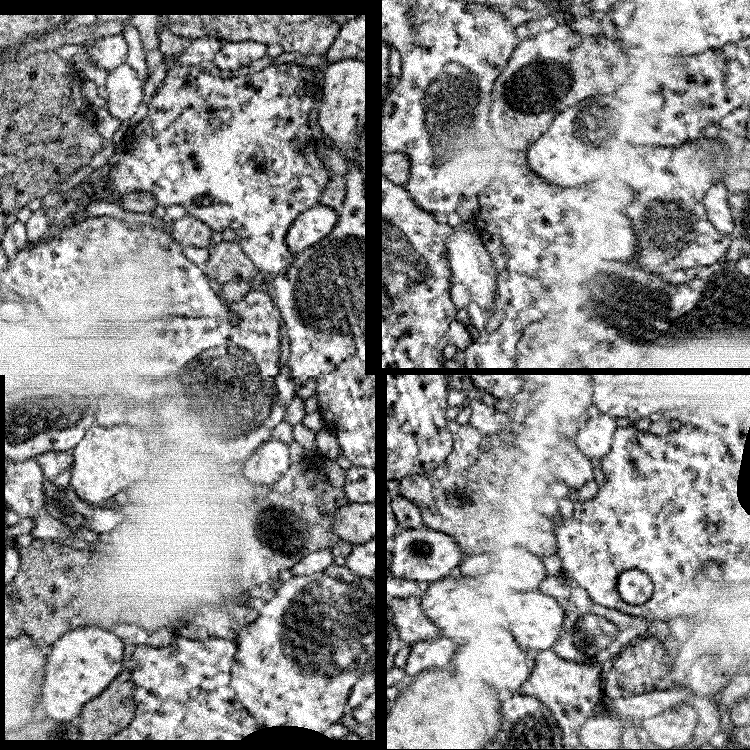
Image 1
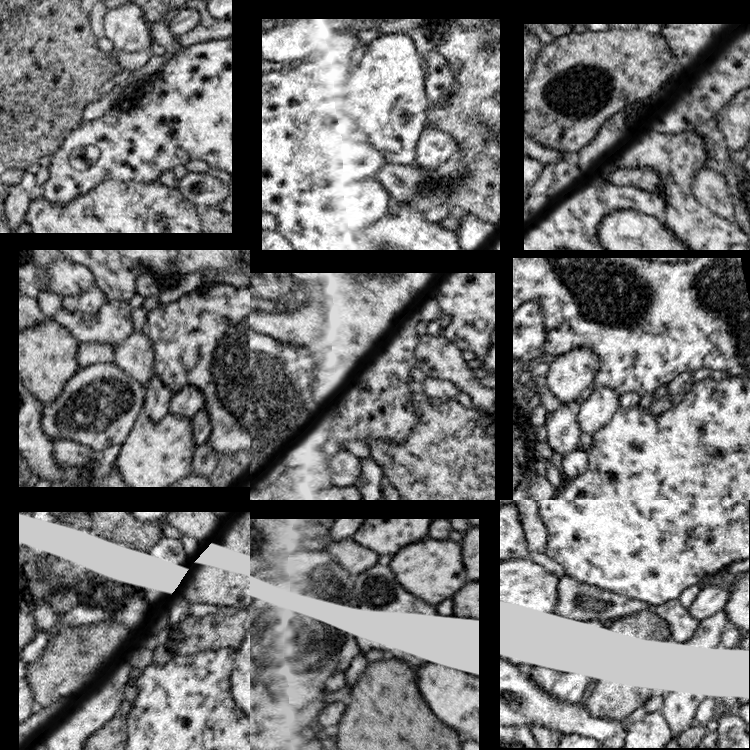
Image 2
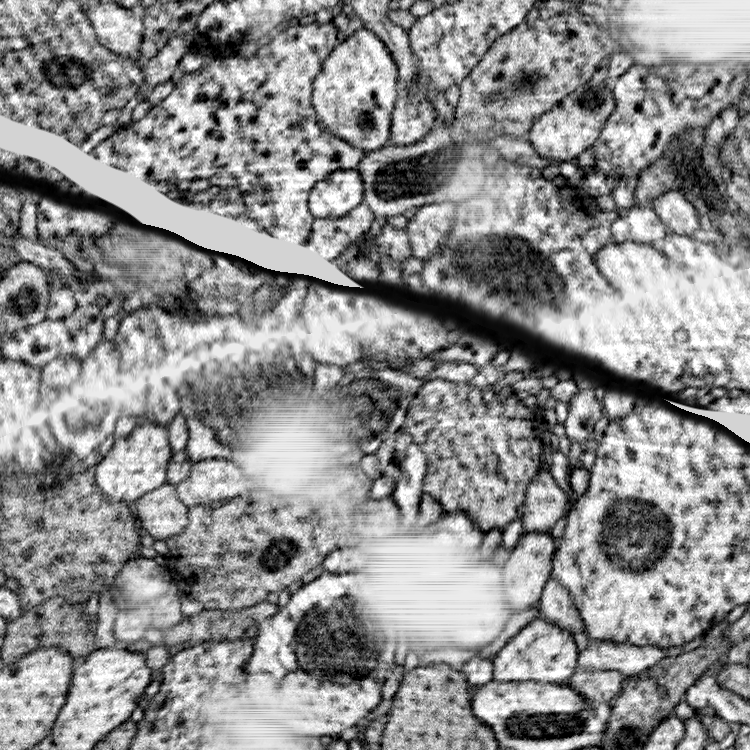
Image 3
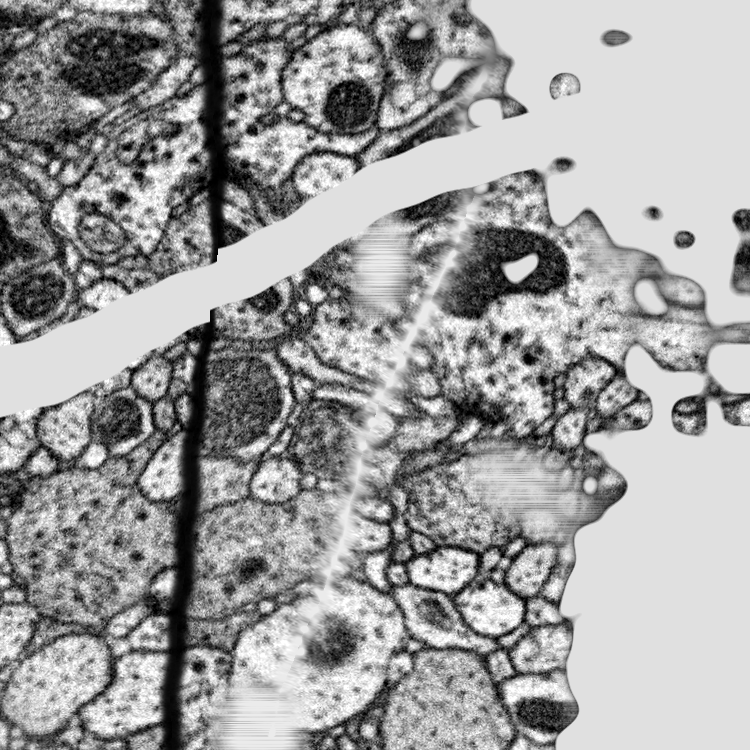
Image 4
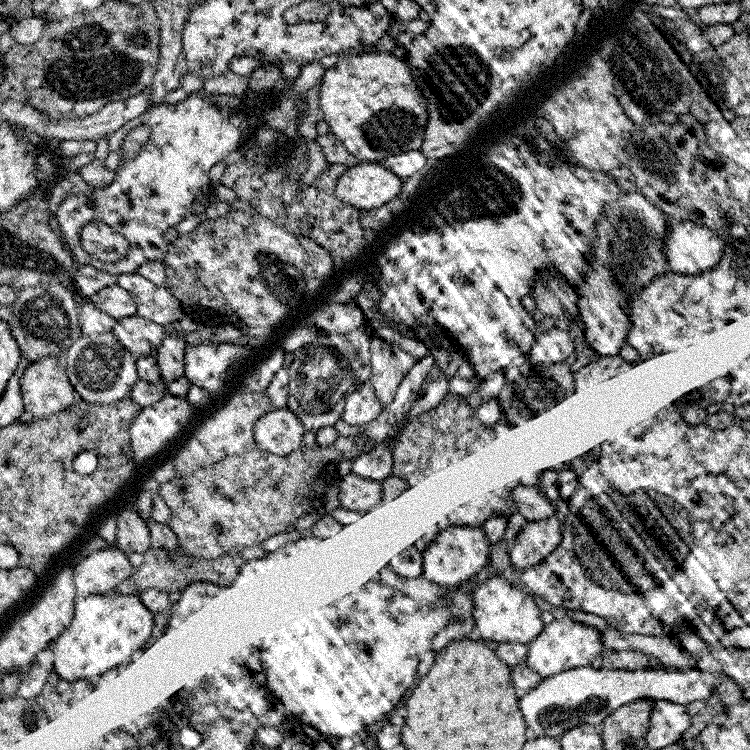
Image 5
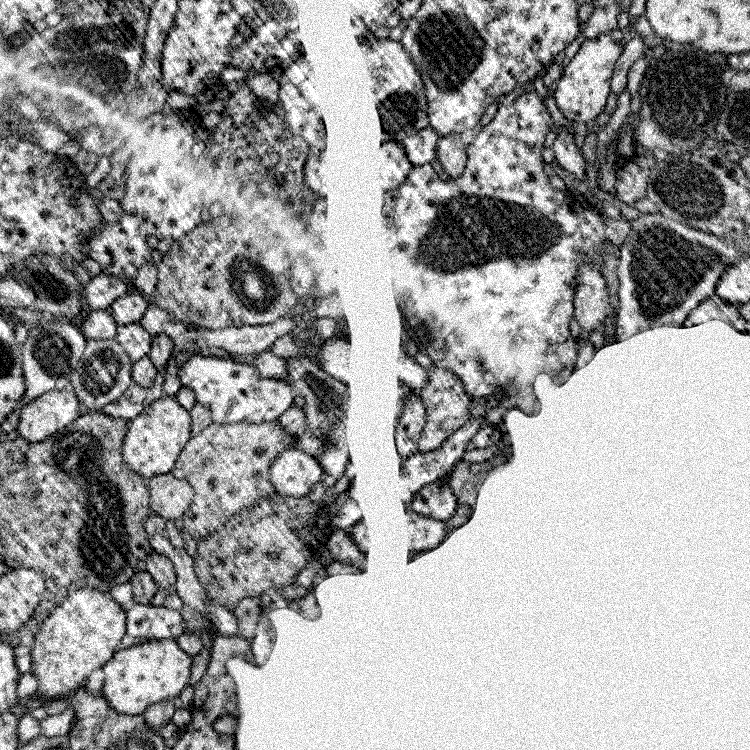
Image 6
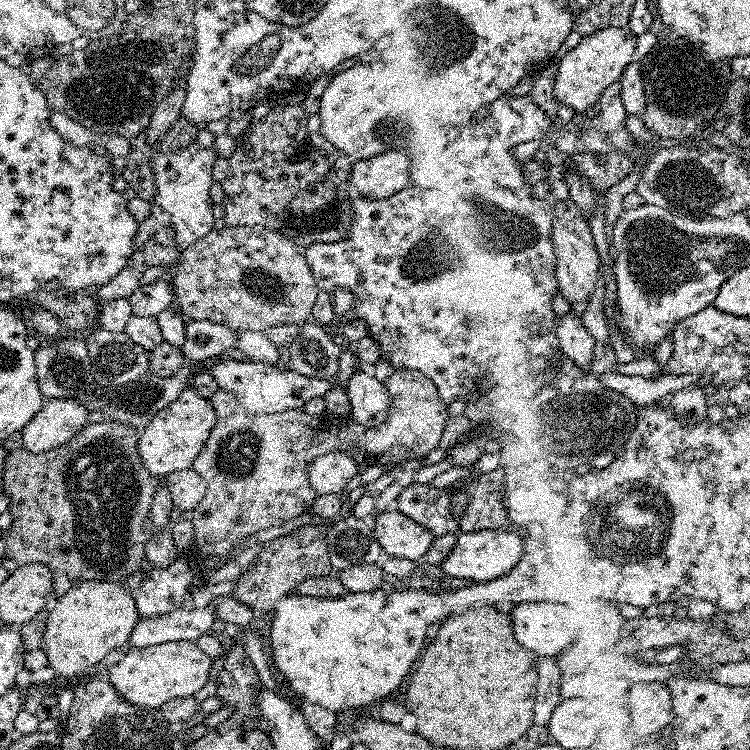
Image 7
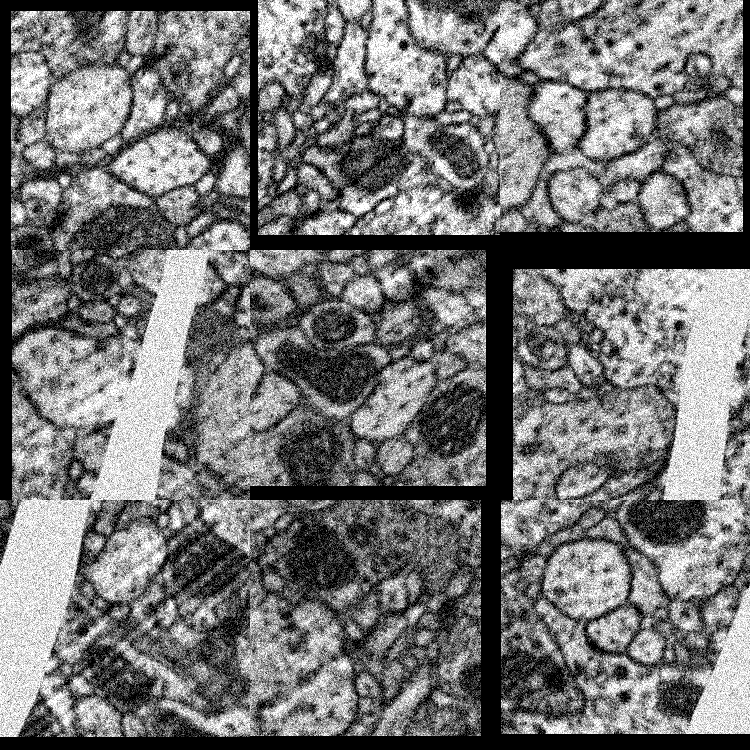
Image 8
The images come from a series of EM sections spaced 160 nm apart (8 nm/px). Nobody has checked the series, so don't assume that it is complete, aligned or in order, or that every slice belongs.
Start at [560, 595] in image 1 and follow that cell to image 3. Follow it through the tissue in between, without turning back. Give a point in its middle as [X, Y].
[631, 661]

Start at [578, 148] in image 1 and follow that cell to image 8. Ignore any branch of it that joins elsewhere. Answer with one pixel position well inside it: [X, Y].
[134, 558]

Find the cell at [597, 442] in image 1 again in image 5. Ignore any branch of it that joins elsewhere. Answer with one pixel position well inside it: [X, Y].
[630, 248]

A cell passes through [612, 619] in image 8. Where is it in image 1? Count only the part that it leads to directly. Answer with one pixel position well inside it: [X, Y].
[316, 224]

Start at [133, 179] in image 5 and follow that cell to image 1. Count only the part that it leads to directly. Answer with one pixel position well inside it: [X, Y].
[239, 153]

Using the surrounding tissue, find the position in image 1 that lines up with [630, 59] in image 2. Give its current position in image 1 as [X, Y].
[586, 54]

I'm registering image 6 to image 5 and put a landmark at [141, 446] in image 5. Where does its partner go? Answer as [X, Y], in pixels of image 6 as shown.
[129, 458]

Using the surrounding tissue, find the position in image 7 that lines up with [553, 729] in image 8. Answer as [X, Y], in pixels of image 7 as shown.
[328, 260]

